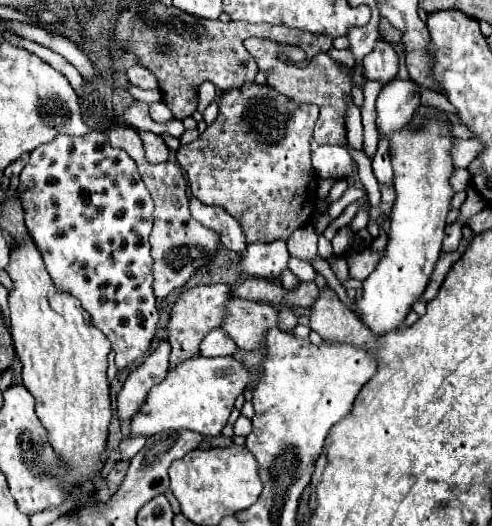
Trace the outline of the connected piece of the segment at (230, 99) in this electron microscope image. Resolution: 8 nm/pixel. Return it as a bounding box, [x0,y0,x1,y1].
[176,84,318,244]

